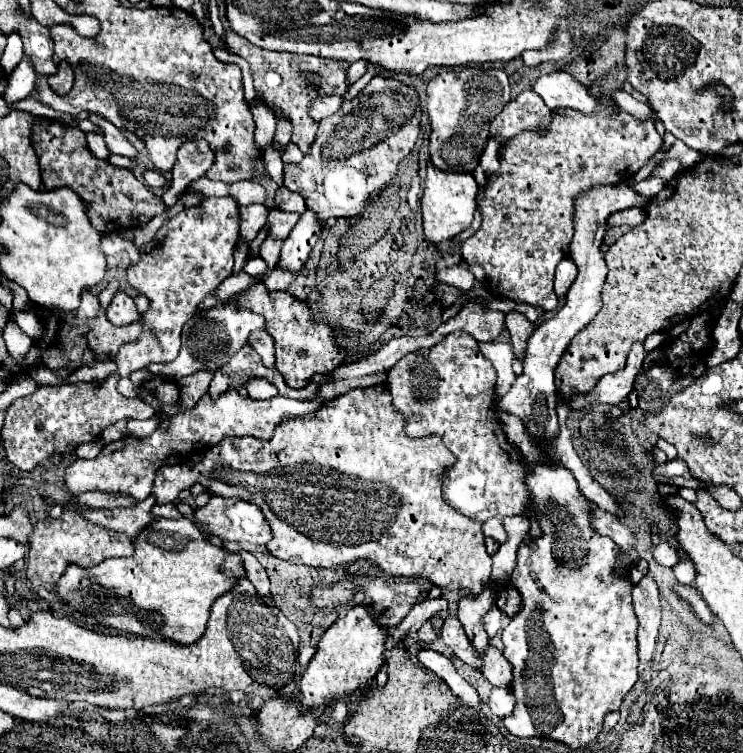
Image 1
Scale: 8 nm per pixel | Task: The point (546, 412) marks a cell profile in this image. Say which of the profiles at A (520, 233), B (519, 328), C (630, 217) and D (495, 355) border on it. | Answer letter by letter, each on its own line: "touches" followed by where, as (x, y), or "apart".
A: touches (573, 208)
B: touches (526, 343)
C: touches (619, 210)
D: touches (509, 388)

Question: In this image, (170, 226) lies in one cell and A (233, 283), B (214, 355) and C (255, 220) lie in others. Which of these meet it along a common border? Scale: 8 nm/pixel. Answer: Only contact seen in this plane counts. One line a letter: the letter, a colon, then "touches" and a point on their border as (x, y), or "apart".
A: touches (211, 291)
B: touches (180, 344)
C: touches (239, 224)

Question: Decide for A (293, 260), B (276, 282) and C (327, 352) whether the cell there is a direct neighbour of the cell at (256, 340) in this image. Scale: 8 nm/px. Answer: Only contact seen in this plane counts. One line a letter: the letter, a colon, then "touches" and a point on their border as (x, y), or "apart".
A: apart
B: apart
C: touches (274, 346)

